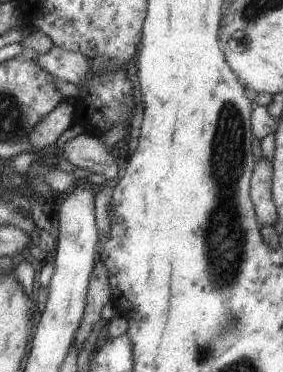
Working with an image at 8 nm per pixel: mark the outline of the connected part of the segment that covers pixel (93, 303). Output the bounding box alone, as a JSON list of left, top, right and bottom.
[73,259,112,354]

